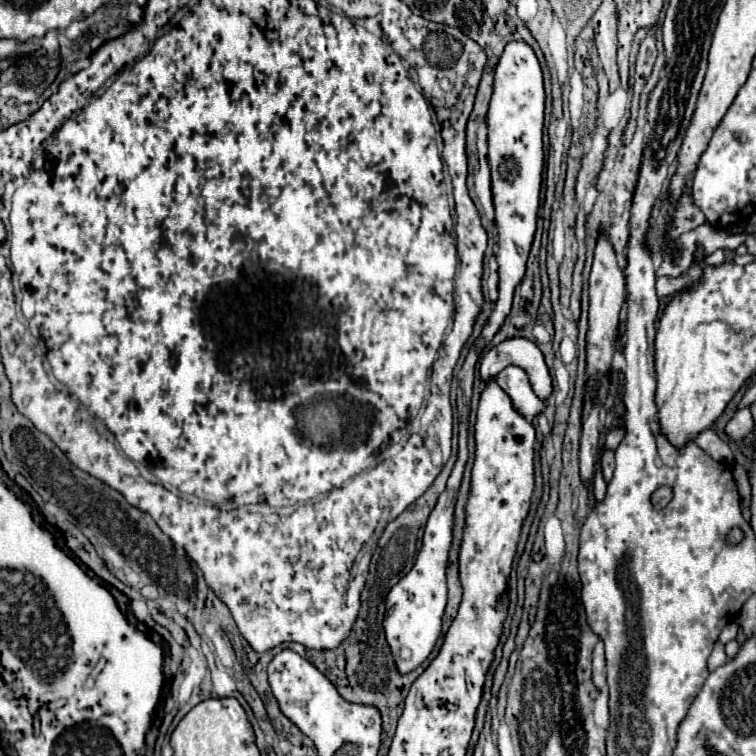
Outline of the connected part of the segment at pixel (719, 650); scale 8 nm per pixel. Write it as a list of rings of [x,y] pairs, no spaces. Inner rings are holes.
[[[717,641],[717,643],[715,643],[715,649],[713,649],[711,657],[709,657],[709,671],[717,669],[717,667],[721,667],[721,665],[725,665],[725,663],[727,663],[727,655],[725,655],[725,645],[723,645],[721,641]]]

